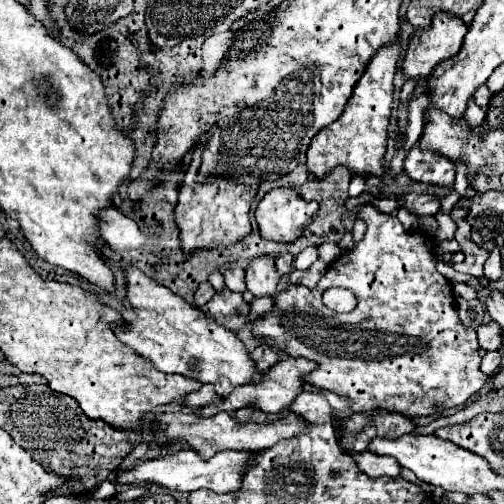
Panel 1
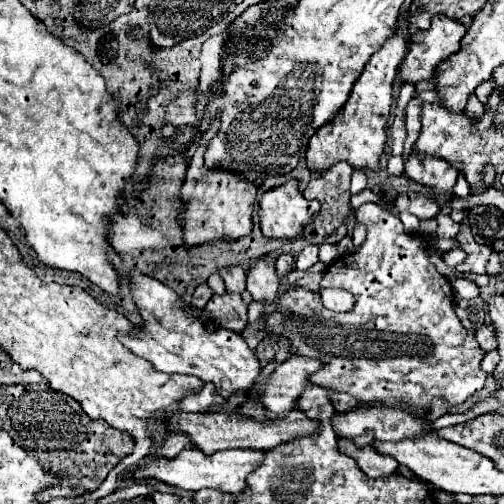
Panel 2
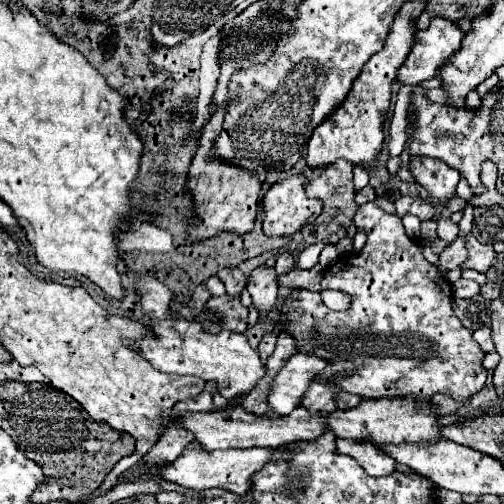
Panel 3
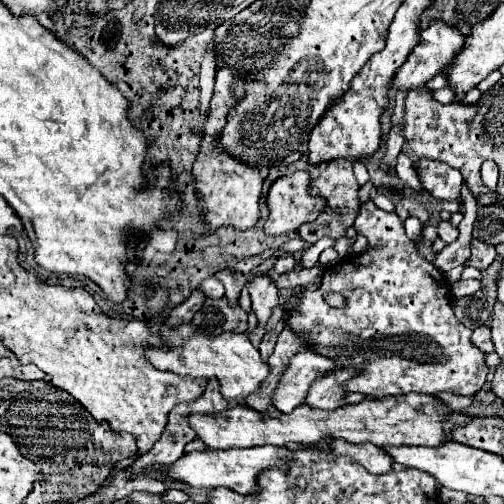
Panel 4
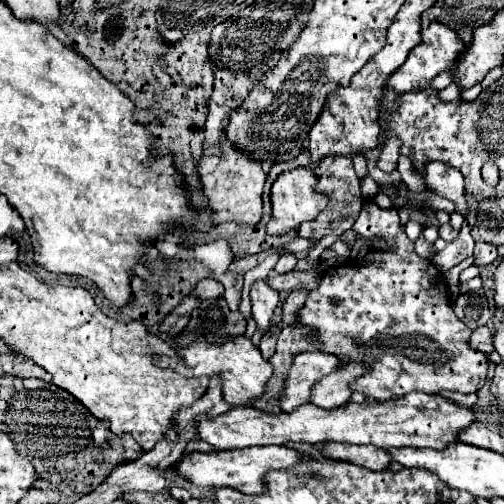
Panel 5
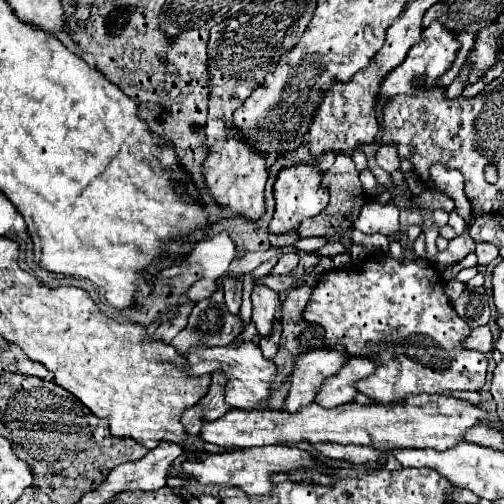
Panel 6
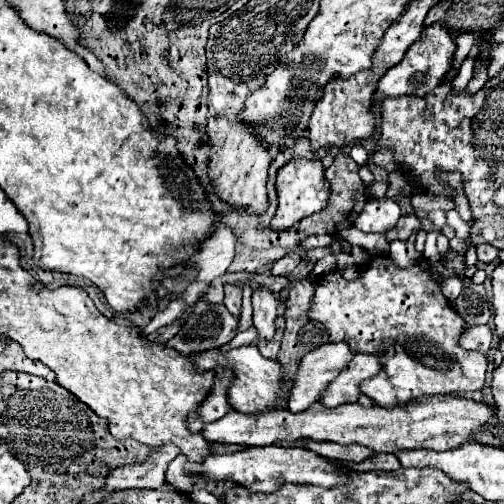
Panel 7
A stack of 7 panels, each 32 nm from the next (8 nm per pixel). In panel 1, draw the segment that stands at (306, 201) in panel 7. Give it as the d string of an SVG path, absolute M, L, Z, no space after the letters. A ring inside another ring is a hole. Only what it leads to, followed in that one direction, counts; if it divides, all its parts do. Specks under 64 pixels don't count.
M276 188L268 192L254 210L260 236L284 244L300 238L316 212L318 206L302 200L294 188Z

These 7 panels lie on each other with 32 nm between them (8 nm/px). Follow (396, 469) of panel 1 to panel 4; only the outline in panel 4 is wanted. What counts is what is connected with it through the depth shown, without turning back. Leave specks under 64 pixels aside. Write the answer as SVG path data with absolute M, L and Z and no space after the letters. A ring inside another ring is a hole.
M334 440L332 452L336 456L350 456L372 474L390 472L394 464L394 460L382 448L376 448L374 444L352 444L346 440Z

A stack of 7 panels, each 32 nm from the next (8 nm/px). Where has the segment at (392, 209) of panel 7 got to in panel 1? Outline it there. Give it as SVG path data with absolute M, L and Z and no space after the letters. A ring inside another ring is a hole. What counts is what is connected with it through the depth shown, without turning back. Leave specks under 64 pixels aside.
M364 204L360 208L360 214L358 214L364 224L366 224L366 234L364 238L354 244L354 248L346 254L342 254L338 260L334 260L326 274L320 278L320 282L316 284L316 288L306 288L306 286L288 286L286 290L278 292L276 294L276 300L274 300L274 306L268 314L262 314L254 320L254 326L252 326L252 334L266 340L272 348L288 354L288 356L296 356L296 358L308 358L308 360L316 360L316 370L312 370L308 376L304 376L304 382L312 384L312 386L318 386L322 390L330 390L338 396L344 396L348 398L352 404L352 412L370 412L374 408L386 408L390 412L404 412L406 416L434 416L436 412L440 410L448 410L448 408L456 408L456 406L462 406L472 394L480 392L480 388L486 384L488 376L480 372L480 360L482 360L482 354L480 354L480 346L478 346L478 340L476 340L476 332L472 328L464 328L462 322L458 320L458 314L454 310L454 294L452 294L452 284L436 270L436 260L434 260L434 240L428 236L428 234L422 234L420 230L406 230L400 220L396 216L390 216L390 214L384 214L380 212L376 206L372 204ZM332 286L340 286L340 288L348 288L354 292L354 296L358 298L358 306L354 308L354 312L350 314L336 314L332 312L330 308L326 308L322 304L322 294L324 290L332 288Z

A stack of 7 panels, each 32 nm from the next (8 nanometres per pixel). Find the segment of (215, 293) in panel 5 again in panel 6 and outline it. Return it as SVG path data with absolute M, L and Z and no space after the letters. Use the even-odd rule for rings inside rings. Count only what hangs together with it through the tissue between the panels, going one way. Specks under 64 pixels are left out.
M198 280L190 290L188 290L188 300L194 300L194 302L200 302L204 298L210 298L214 294L214 280Z

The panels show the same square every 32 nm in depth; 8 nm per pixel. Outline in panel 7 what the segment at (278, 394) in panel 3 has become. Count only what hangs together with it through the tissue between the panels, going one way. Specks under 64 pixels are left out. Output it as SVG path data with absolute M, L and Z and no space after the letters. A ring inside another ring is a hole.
M346 342L324 344L308 352L308 356L300 360L300 370L294 376L294 384L288 396L288 410L302 412L314 404L324 388L346 368L350 358L352 350Z

